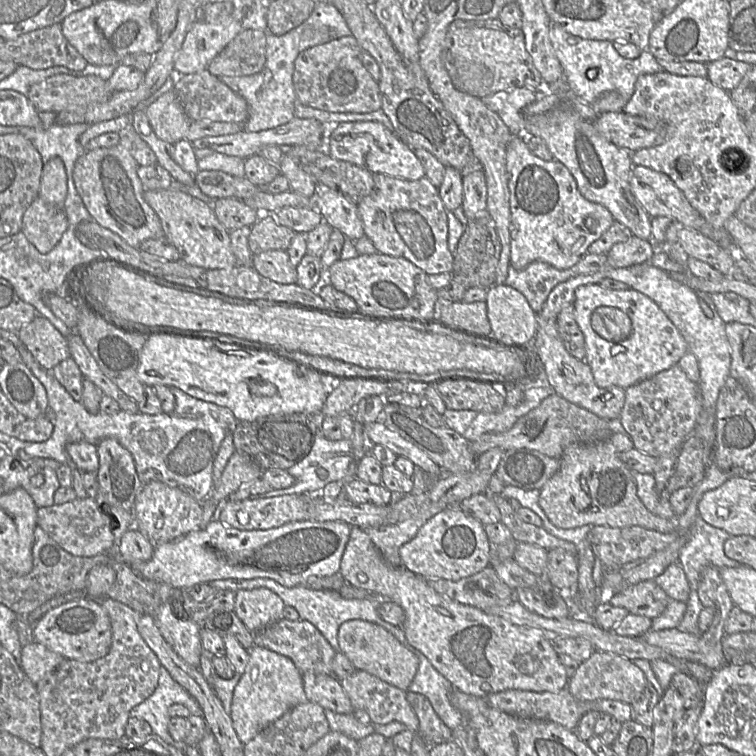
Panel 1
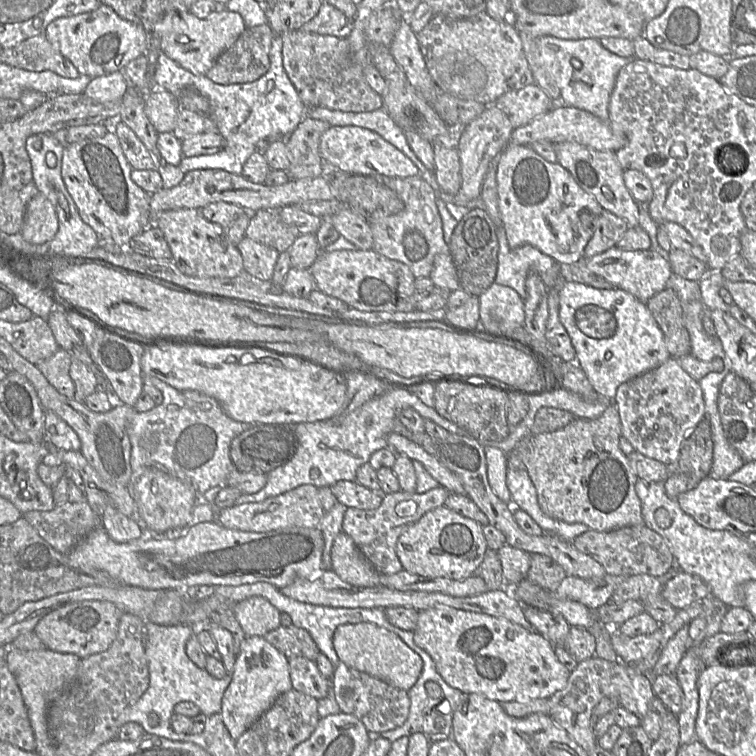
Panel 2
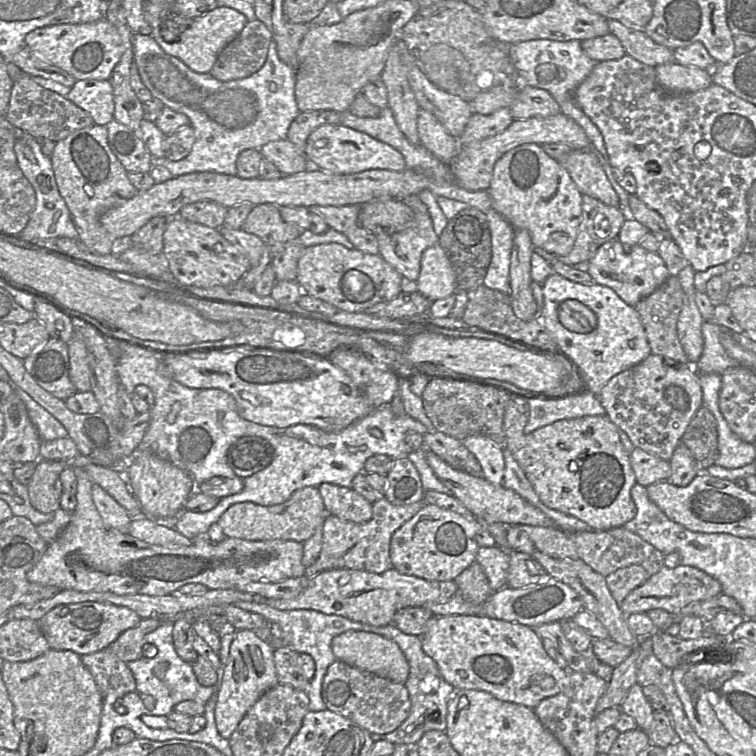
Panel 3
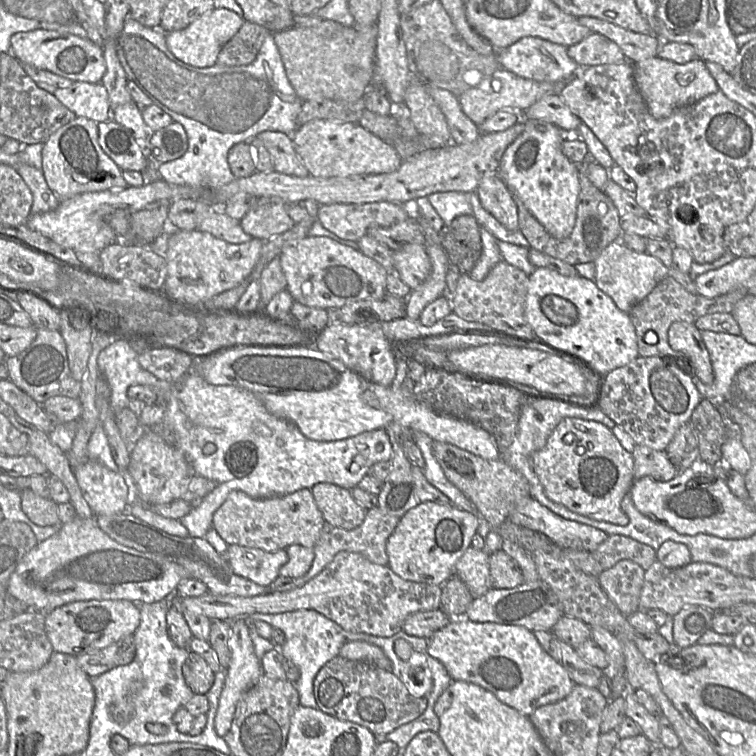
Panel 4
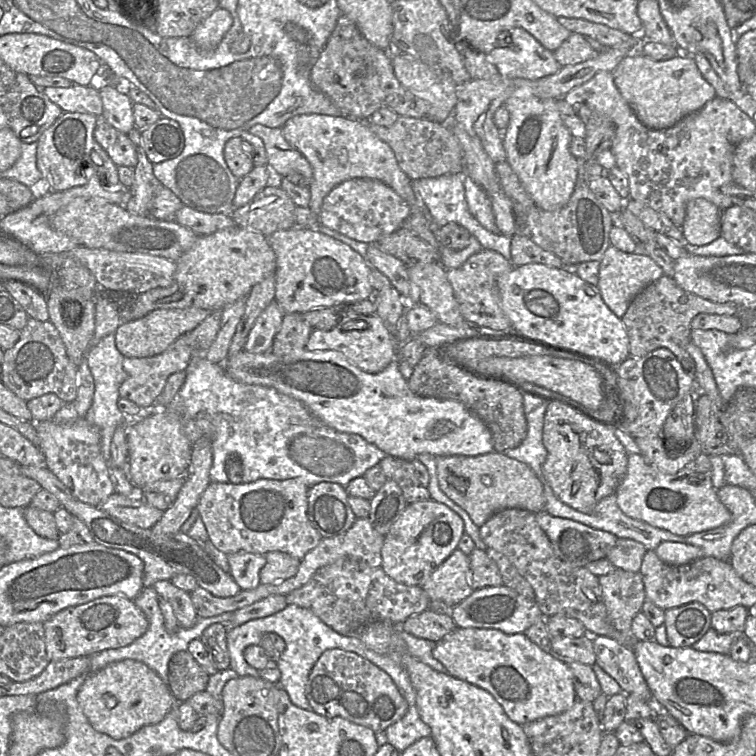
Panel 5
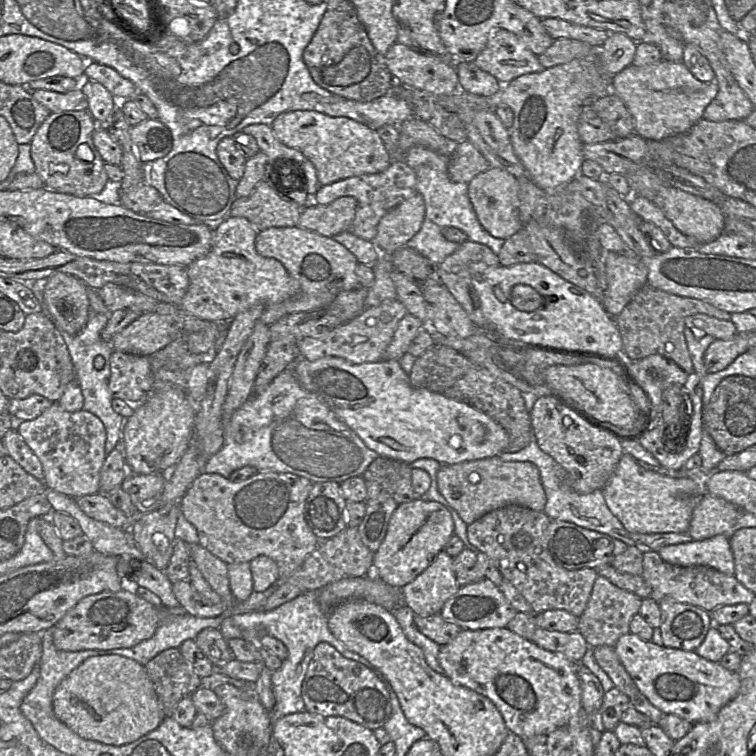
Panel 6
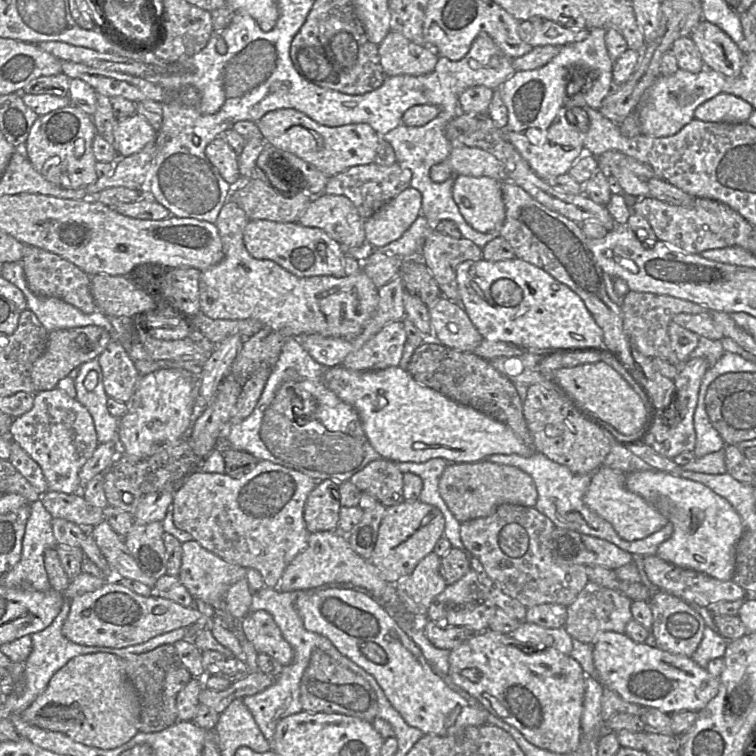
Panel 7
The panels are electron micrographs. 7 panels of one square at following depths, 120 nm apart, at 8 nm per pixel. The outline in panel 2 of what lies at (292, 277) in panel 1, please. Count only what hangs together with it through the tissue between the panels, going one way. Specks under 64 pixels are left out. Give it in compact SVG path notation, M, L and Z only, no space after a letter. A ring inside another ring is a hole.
M246 236L236 247L242 256L245 271L263 281L272 279L274 267L280 254L277 250Z

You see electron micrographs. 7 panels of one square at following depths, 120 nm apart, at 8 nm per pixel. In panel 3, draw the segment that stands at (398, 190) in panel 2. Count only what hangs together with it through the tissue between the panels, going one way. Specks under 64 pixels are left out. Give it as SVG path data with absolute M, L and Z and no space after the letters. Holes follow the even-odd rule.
M410 195L403 201L415 214L414 225L393 234L380 234L376 238L379 255L402 276L416 281L423 252L439 243L439 237L433 229L427 206L419 195Z

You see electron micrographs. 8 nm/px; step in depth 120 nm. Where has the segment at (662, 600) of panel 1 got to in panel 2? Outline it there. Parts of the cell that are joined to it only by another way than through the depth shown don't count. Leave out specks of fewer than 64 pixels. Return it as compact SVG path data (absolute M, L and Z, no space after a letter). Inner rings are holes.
M631 575L616 587L611 602L622 604L628 600L637 600L643 604L646 613L663 624L672 620L677 610L663 597L662 587L663 584L654 576Z

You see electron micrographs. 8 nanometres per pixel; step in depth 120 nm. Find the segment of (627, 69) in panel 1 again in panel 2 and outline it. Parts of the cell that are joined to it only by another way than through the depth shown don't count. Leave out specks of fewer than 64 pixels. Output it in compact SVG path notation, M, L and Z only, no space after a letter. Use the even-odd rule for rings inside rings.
M554 36L536 38L543 66L560 89L560 103L592 113L604 122L609 119L609 102L620 70L632 58L620 57L605 49L599 39L565 40Z

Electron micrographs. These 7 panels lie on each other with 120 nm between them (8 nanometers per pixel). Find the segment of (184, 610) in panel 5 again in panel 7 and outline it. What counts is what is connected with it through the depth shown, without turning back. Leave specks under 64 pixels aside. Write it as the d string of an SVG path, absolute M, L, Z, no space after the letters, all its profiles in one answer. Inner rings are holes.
M106 520L89 528L88 531L107 560L109 569L115 577L135 580L150 588L154 587L157 579L147 576L139 568L129 553L123 537L118 535Z

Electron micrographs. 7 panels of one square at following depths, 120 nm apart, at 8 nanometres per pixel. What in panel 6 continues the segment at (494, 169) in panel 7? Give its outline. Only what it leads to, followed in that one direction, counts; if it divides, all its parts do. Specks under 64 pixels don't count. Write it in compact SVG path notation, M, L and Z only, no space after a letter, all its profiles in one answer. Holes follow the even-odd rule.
M469 140L458 142L449 157L448 176L452 182L469 183L476 175L491 167L490 163Z

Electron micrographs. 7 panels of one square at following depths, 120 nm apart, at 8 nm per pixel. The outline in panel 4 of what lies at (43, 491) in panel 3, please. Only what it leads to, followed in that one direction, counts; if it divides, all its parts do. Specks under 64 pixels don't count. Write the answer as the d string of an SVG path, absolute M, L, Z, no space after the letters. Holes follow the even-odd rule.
M30 489L21 491L21 508L26 516L38 526L60 524L58 504L50 498L43 498Z

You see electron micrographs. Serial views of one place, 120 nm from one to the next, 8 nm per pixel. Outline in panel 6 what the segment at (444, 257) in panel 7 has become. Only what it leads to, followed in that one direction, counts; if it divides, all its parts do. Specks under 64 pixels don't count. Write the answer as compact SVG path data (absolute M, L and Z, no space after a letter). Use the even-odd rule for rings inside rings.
M467 240L459 244L455 252L437 265L437 279L448 288L477 327L491 327L472 285L469 265L484 262L489 266L500 266L498 255L488 246L477 242Z

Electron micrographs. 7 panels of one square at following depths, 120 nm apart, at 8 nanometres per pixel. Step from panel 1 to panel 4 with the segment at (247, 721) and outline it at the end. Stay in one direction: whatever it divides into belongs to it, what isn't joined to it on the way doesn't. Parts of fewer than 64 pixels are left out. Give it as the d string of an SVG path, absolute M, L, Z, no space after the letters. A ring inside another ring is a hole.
M236 618L231 621L228 646L231 652L231 658L229 665L226 668L225 682L215 715L215 730L217 735L220 737L225 736L225 734L229 731L234 717L236 705L239 700L263 674L261 662L255 654L253 642L250 638L249 628L245 618Z

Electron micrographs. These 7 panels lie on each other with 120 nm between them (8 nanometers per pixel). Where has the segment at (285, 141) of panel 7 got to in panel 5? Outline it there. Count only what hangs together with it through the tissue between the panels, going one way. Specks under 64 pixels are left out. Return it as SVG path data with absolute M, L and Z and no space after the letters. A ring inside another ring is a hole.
M300 114L288 119L281 131L285 140L308 160L313 169L308 207L314 215L319 216L324 198L338 184L354 178L379 180L391 187L410 207L410 215L402 227L408 227L439 252L440 243L433 231L434 225L425 217L425 208L413 190L412 180L399 167L389 145L371 131L366 121L345 115Z

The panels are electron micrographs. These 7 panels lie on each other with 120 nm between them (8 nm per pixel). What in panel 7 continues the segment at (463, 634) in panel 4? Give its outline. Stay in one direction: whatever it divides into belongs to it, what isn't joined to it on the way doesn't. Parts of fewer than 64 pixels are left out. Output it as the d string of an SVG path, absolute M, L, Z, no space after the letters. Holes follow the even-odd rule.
M492 631L474 633L449 653L448 679L475 697L491 714L516 728L531 744L559 754L575 754L582 737L581 718L586 674L570 655L553 647L522 645L508 634Z

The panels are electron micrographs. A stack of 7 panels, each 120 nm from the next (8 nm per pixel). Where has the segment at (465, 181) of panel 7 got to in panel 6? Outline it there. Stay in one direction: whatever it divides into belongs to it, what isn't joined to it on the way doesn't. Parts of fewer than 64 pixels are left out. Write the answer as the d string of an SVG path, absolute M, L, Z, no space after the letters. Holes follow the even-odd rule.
M490 167L479 173L468 183L468 196L479 223L491 236L505 240L522 229L518 181L507 171Z

